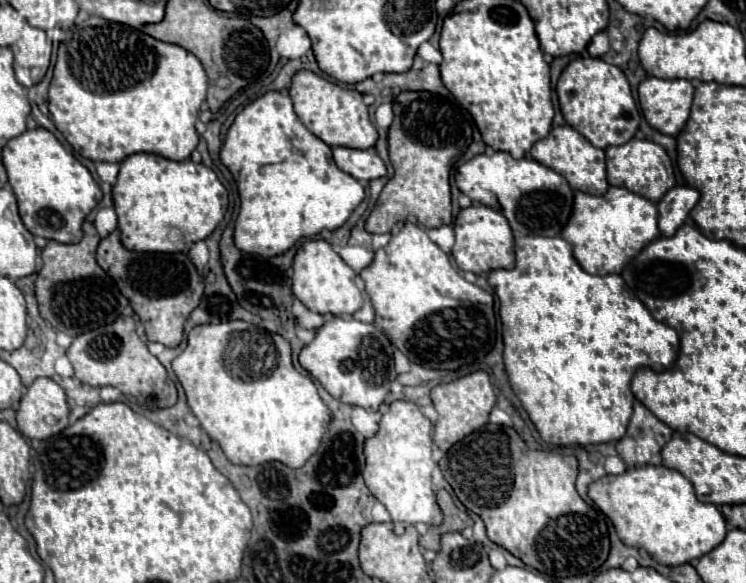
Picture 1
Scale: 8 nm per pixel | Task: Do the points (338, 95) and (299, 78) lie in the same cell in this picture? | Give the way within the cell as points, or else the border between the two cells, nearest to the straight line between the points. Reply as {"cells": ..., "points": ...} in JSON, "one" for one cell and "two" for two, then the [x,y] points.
{"cells":"one","points":[[334,94],[321,93],[318,86]]}

